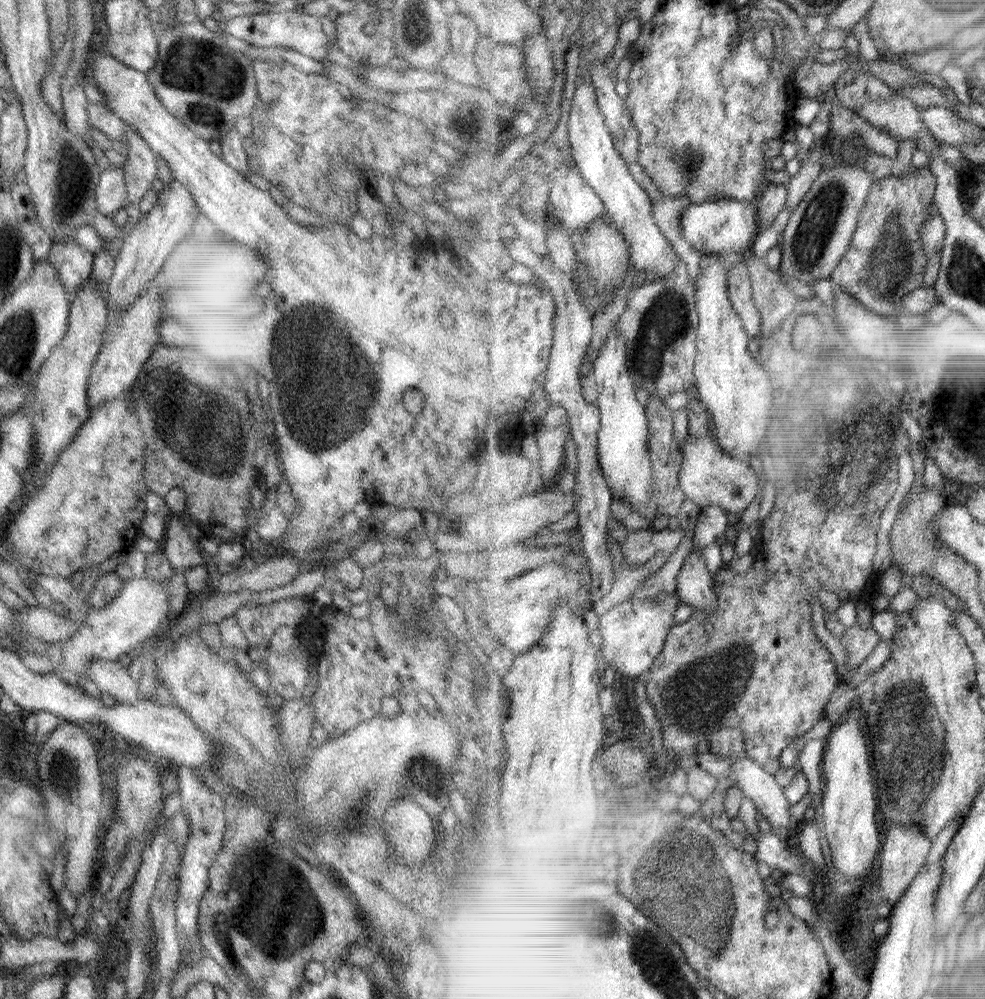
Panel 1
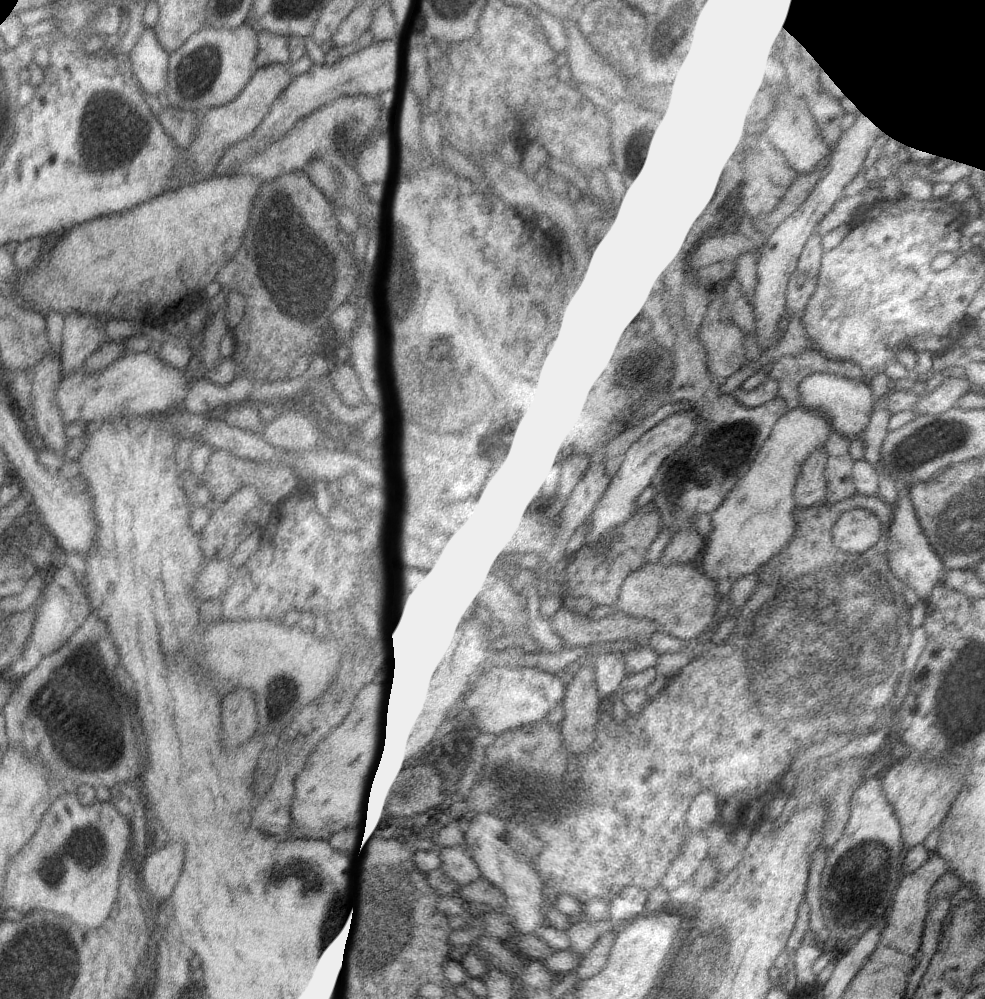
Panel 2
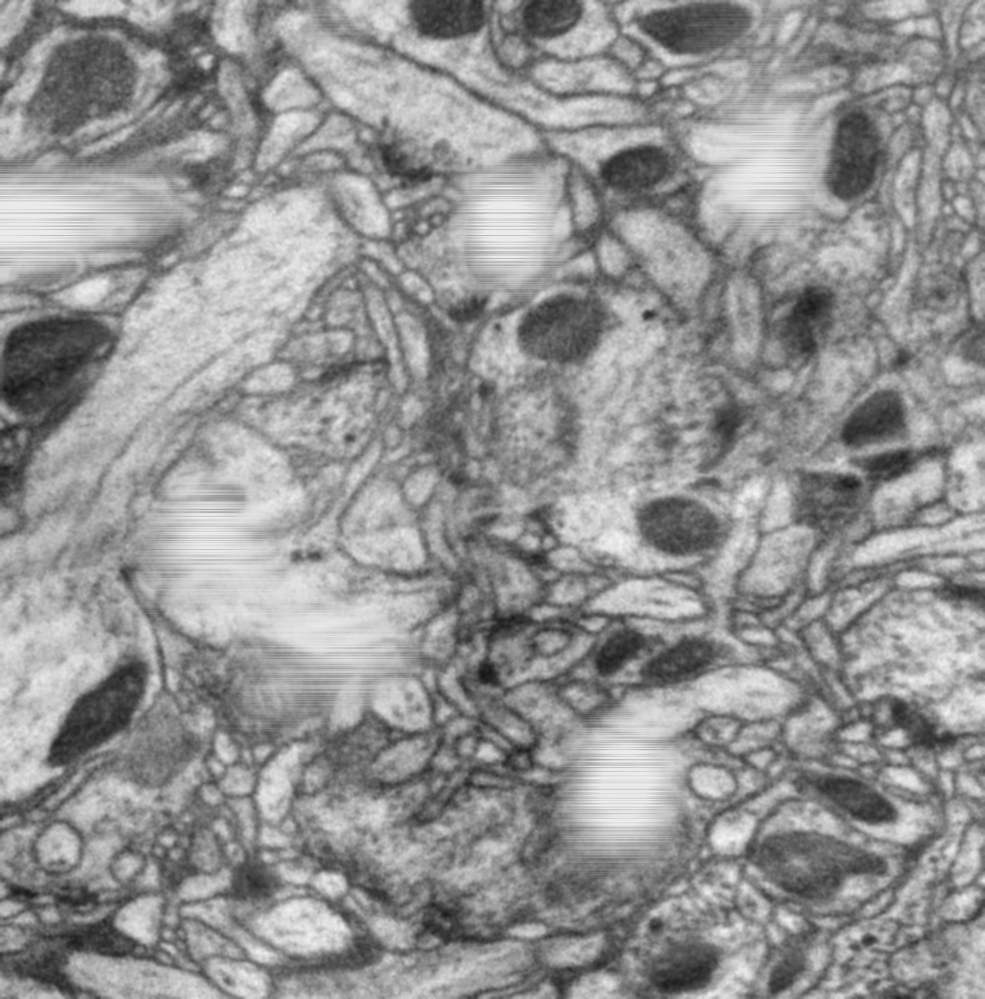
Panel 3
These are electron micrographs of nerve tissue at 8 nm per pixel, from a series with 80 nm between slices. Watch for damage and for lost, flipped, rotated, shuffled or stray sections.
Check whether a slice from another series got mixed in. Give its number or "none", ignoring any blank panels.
none

